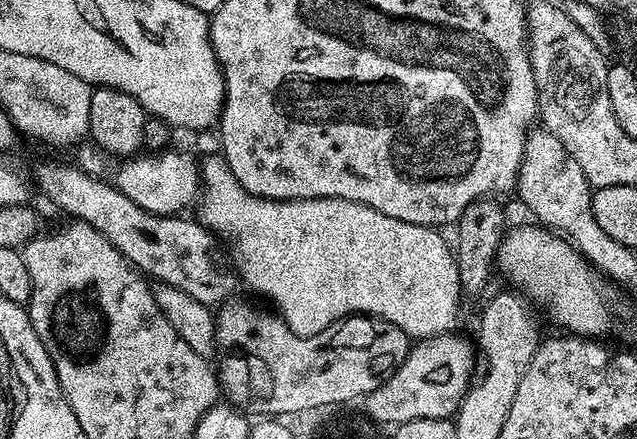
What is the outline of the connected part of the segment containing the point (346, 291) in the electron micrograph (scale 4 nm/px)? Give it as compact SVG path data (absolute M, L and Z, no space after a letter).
M220 155L202 160L199 172L204 188L209 188L205 202L204 197L200 202L201 224L218 238L233 240L233 261L240 280L270 297L272 308L295 335L319 335L331 323L350 315L380 317L399 327L410 339L434 337L456 326L457 304L463 300L457 258L450 242L448 245L434 226L403 223L403 219L391 219L375 211L375 207L351 199L268 201L243 191Z

